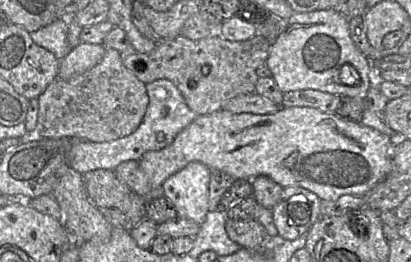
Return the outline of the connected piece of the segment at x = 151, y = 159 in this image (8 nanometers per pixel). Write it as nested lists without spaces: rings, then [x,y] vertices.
[[[282,107],[270,114],[251,114],[241,113],[234,114],[227,110],[220,109],[206,115],[198,115],[187,127],[185,127],[173,140],[173,142],[158,151],[148,151],[137,161],[143,172],[148,178],[152,194],[151,198],[157,197],[161,192],[164,181],[171,175],[183,169],[190,162],[200,162],[207,166],[209,170],[216,170],[229,174],[234,179],[252,180],[257,176],[266,176],[279,184],[282,188],[300,187],[316,194],[321,201],[336,200],[343,195],[363,196],[379,182],[381,182],[389,173],[391,168],[391,160],[393,158],[394,145],[390,137],[381,132],[367,127],[362,123],[355,123],[342,120],[336,113],[321,112],[311,107]]]

